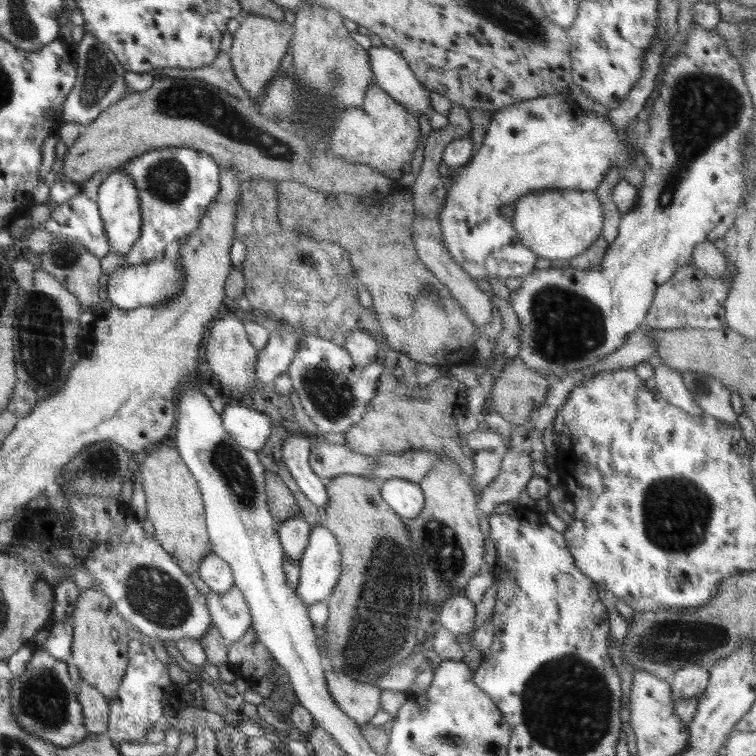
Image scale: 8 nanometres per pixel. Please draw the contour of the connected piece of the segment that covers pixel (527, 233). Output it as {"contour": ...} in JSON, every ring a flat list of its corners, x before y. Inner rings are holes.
{"contour":[[553,189,525,193,514,202,514,217,511,220,514,231,526,247,532,249,539,257,550,261,558,258,572,259,582,254,596,238,600,238,604,223,604,209,595,190]]}

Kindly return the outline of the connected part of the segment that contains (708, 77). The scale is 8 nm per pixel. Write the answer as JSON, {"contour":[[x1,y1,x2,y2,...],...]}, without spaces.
{"contour":[[694,20,692,21,690,30,684,38,684,44,678,50,678,54,674,58,670,58,668,66,664,68,662,82,657,84,656,93,649,102,649,108,651,114,647,121,650,129,648,134,641,135,639,140,641,151,646,156,646,161,648,161,648,166,644,170,644,180,642,180,639,190,639,202,634,209,621,216,618,234,614,238,614,242,608,245,608,250,606,250,602,260,596,266,590,266,586,270,576,270,572,266,566,268,536,268,530,274,521,277,521,287,518,290,510,292,510,304,517,314,521,328,517,336,520,341,518,358,528,368,549,379,550,383,562,378,563,373,593,366,598,360,605,358,607,354,622,347,626,337,645,324,646,313,652,304,658,286,668,282,668,279,680,266,691,264,695,245,706,241,714,243,719,238,722,239,736,221,740,204,744,201,744,194,746,194,746,177,742,173,742,163,745,162,743,156,745,150,744,136,748,134,748,130,754,127,755,109,743,76,742,62,736,59,734,55,730,55,730,51,726,49,726,39,718,35,716,29,705,29]]}

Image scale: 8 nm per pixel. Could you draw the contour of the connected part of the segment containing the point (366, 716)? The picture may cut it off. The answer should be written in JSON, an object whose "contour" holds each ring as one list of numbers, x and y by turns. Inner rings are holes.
{"contour":[[326,667,324,677,336,705,359,725,368,723,380,710,381,689,376,684,352,680]]}

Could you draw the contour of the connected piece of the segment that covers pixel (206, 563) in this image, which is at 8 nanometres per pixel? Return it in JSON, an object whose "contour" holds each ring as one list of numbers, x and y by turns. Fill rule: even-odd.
{"contour":[[213,552,202,560,198,575,214,593,226,593,235,586,229,565]]}

